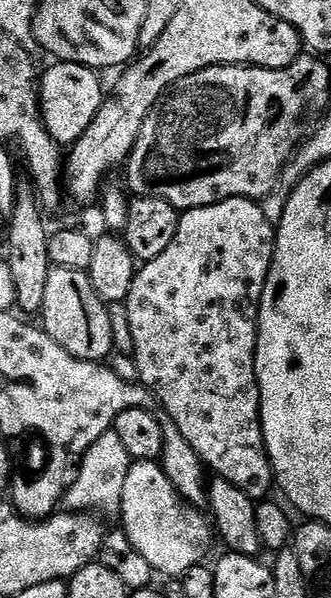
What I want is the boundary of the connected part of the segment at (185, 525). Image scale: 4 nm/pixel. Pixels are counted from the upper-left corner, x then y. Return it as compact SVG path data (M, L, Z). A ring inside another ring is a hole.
M158 461L131 462L121 503L121 526L140 555L151 563L155 574L178 579L190 567L199 565L206 559L205 556L212 547L212 539L214 540L213 526L199 508L184 504Z

